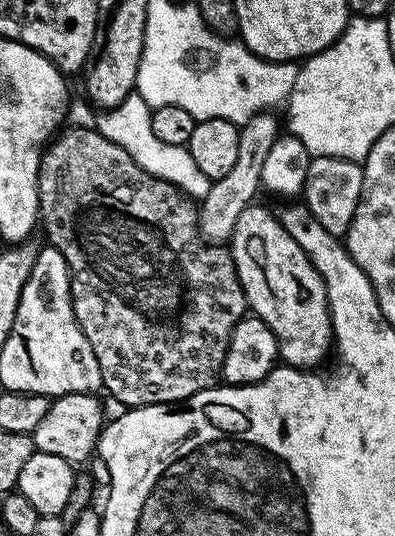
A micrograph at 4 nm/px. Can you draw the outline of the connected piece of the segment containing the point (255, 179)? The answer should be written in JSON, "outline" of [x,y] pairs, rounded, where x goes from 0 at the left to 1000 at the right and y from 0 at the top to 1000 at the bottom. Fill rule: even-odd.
{"outline":[[[671,207],[643,215],[620,233],[608,235],[603,252],[603,299],[582,326],[534,340],[529,362],[501,382],[501,433],[529,453],[577,453],[587,448],[592,416],[603,416],[603,401],[623,394],[623,386],[651,373],[648,358],[661,358],[663,312],[671,310],[673,289],[684,274],[714,250],[714,233],[699,228],[701,213]]]}

